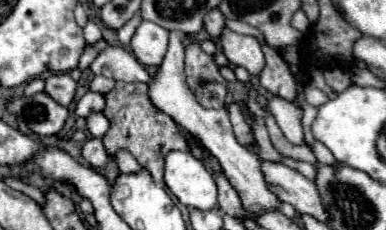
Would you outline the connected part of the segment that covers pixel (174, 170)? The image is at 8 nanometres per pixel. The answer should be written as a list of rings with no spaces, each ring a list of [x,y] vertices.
[[[170,151],[166,157],[164,181],[186,207],[216,209],[218,189],[212,173],[192,153]]]

